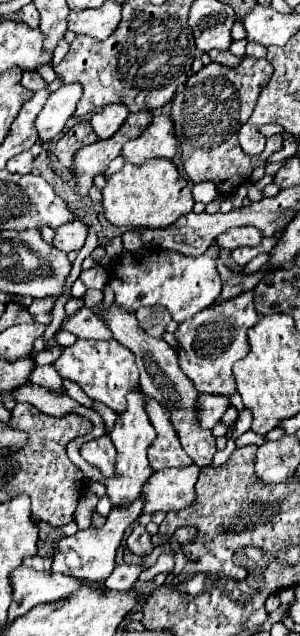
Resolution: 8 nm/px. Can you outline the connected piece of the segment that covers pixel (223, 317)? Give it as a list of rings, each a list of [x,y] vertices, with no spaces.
[[[247,291],[225,303],[215,303],[209,309],[203,309],[201,313],[197,313],[197,317],[179,325],[175,337],[179,345],[183,345],[179,351],[181,369],[189,373],[191,381],[197,385],[199,391],[219,393],[227,397],[235,393],[235,377],[231,369],[235,361],[247,355],[249,351],[247,329],[253,327],[257,319],[259,315],[253,305],[253,293]]]

